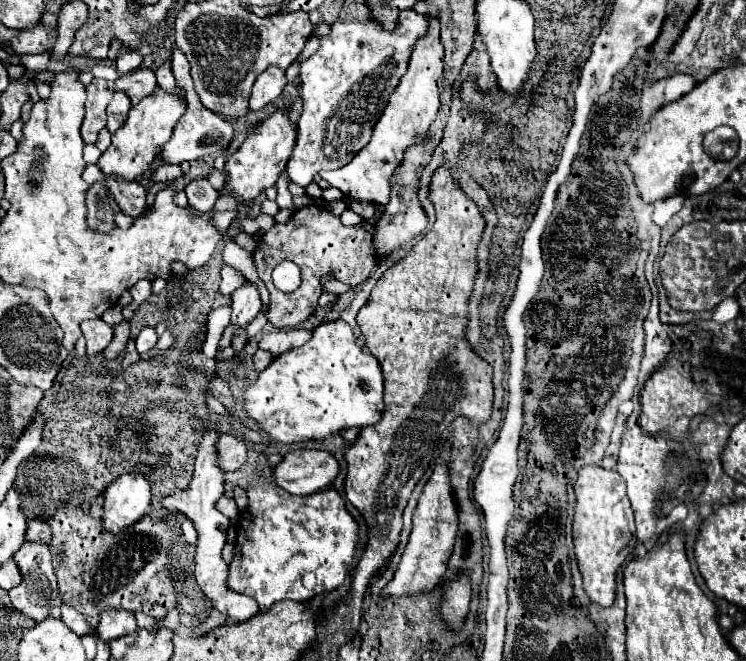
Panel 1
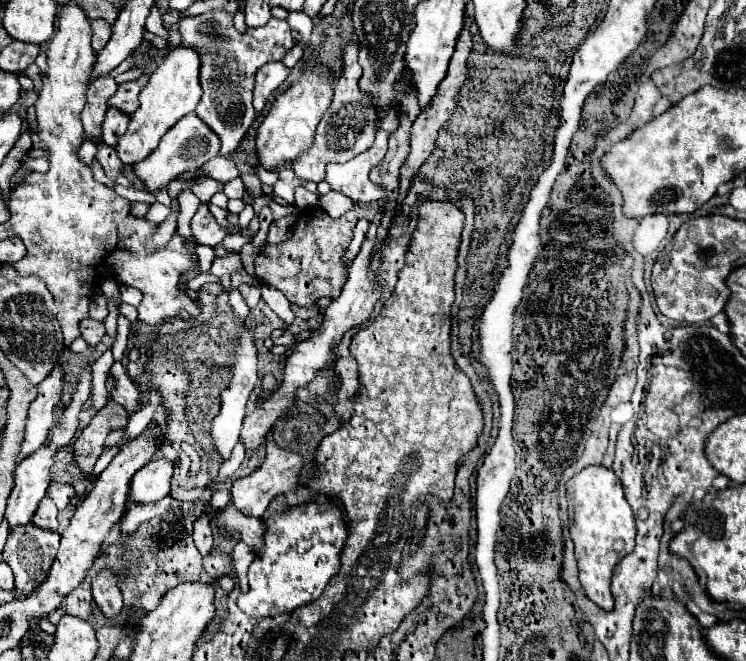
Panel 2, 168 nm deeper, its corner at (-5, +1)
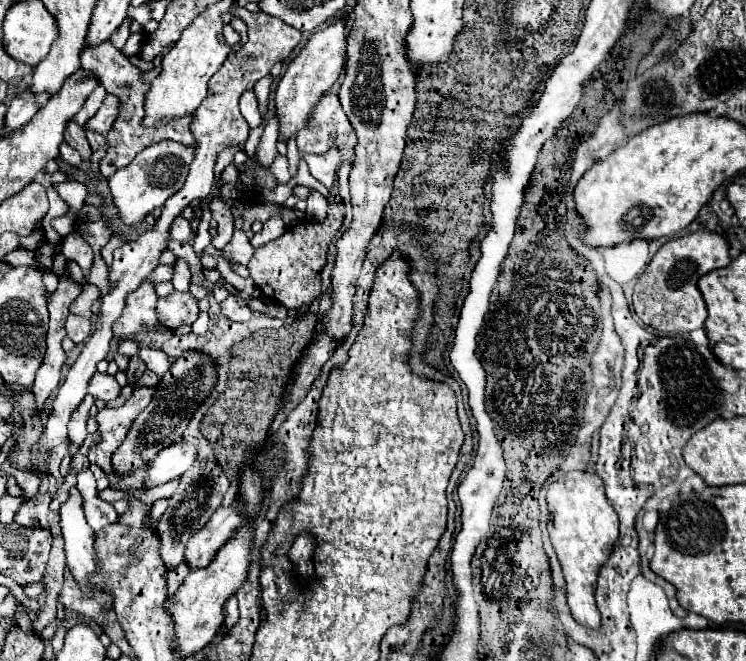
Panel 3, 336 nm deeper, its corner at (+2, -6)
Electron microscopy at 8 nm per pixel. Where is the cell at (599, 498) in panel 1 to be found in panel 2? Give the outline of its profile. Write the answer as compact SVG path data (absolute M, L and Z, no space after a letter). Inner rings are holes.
M589 465L581 473L577 473L567 483L567 491L571 493L573 507L569 531L575 543L581 587L593 603L597 603L605 611L611 611L611 573L621 557L629 555L635 547L635 517L631 513L631 505L627 505L623 485L619 477L615 477L615 471L601 465Z

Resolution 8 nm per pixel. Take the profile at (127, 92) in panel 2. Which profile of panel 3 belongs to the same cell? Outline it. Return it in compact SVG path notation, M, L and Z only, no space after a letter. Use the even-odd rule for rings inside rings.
M108 94L104 98L100 110L88 120L88 124L84 128L92 130L92 132L100 132L100 134L106 136L110 132L114 120L116 120L116 116L118 116L118 104L120 104L120 100L116 96L112 96L112 94Z

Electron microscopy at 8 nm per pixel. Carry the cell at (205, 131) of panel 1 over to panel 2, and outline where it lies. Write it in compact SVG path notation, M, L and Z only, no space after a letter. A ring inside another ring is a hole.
M187 113L187 117L179 119L163 135L163 139L159 141L159 147L149 157L135 163L135 173L147 185L149 191L157 191L169 185L177 175L201 167L205 161L209 161L217 153L219 153L219 137L215 137L215 133L211 133L211 129L207 129L207 125L203 125L203 121L199 121L195 113Z

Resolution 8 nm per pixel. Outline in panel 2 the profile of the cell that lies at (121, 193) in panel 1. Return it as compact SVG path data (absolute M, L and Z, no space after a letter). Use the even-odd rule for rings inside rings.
M99 145L97 159L99 159L99 163L103 165L107 179L115 181L119 175L123 175L123 163L119 161L119 157L117 157L117 153L115 153L115 149L113 149L113 147Z

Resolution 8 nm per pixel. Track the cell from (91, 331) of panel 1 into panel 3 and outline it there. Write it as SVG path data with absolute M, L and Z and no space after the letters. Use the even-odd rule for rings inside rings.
M70 314L66 320L66 334L74 344L82 344L90 338L90 330L92 330L92 322L88 318Z

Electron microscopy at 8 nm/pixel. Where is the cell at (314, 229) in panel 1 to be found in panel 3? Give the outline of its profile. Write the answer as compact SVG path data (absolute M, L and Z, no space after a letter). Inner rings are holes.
M328 204L328 216L322 222L300 220L294 226L288 226L286 232L258 246L252 260L248 262L248 270L262 290L262 294L286 308L300 308L320 296L320 270L326 264L326 252L330 240L336 236L344 220L342 204Z

